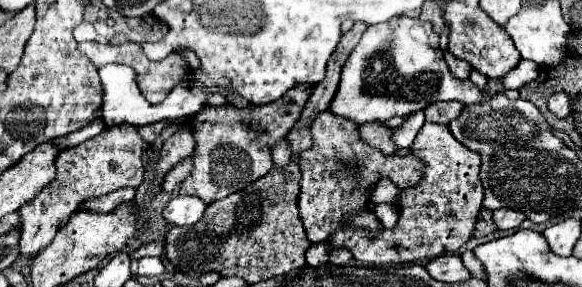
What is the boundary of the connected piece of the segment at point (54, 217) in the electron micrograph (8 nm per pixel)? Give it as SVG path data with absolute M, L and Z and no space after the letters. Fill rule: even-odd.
M132 125L106 127L100 135L64 149L56 157L56 179L40 191L34 201L20 207L22 233L20 233L20 255L36 257L40 249L48 247L56 235L56 227L64 217L70 217L86 197L100 197L122 187L138 187L144 177L142 151L146 143Z

